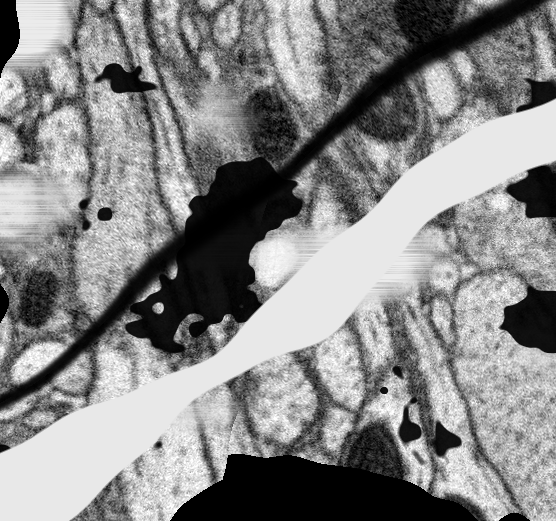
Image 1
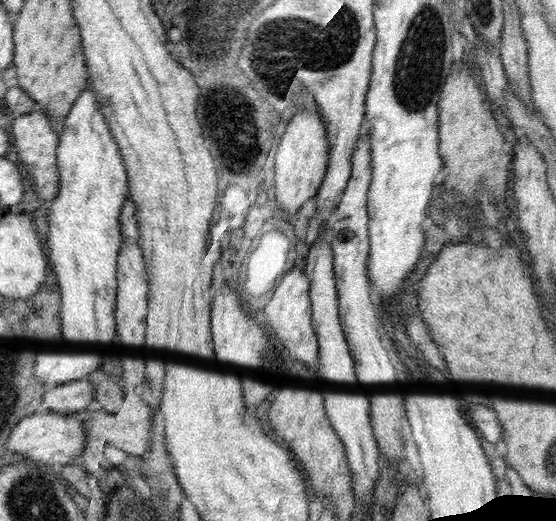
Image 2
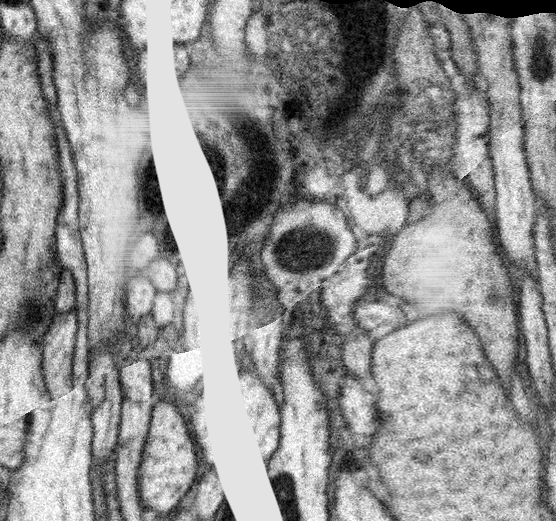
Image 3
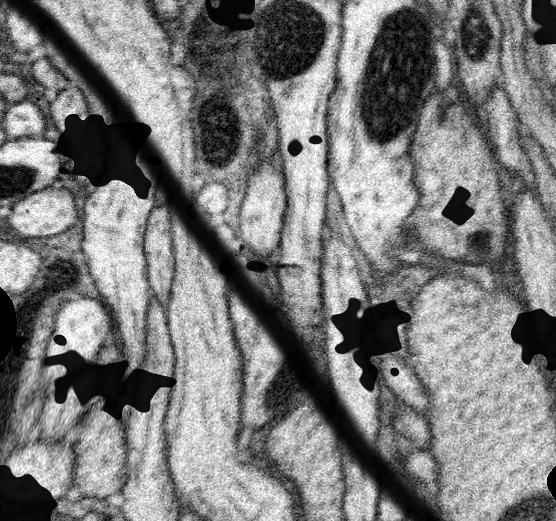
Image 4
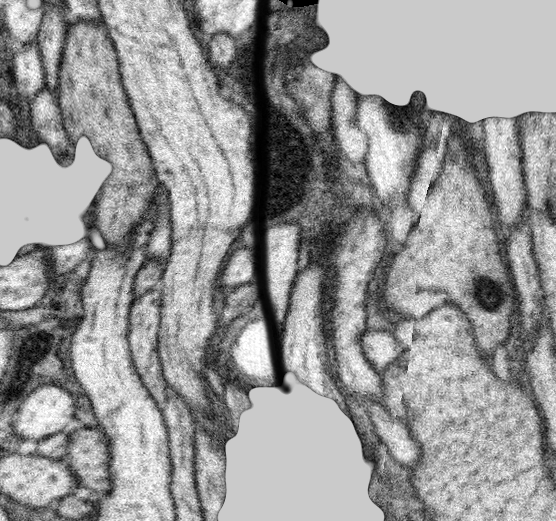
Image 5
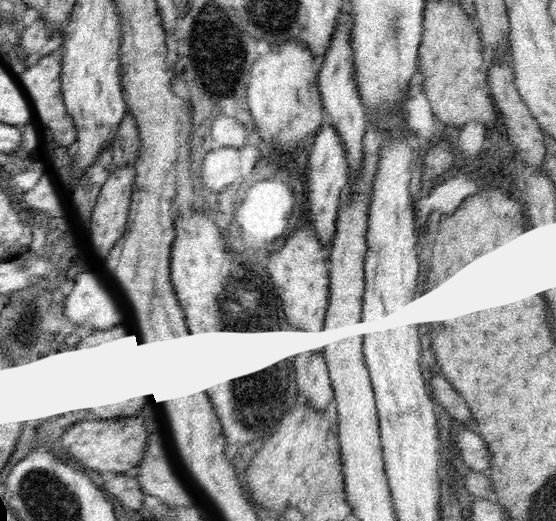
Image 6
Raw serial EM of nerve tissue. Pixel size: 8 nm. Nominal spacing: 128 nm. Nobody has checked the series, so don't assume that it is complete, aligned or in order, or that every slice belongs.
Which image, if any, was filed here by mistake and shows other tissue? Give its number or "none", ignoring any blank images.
none

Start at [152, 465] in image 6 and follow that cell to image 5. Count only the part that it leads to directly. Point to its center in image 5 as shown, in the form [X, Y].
[87, 455]

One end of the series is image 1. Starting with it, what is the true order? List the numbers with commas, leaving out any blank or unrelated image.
1, 3, 5, 4, 2, 6

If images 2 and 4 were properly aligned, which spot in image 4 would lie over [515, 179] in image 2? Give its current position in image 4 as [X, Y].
[508, 197]

